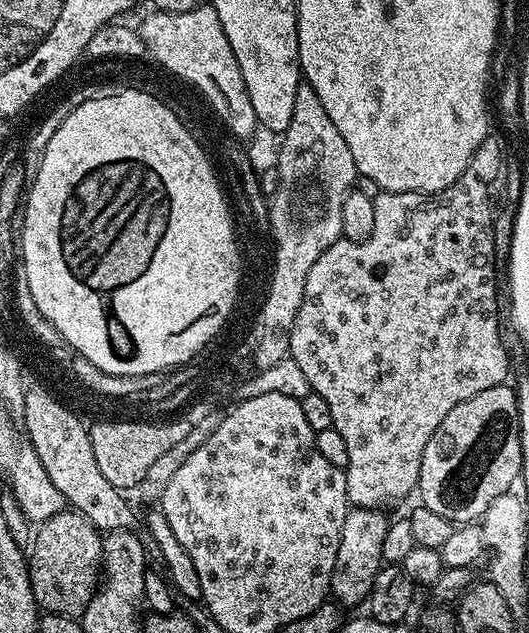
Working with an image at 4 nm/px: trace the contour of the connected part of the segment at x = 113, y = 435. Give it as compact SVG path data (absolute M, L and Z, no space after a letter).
M167 421L164 427L132 426L130 424L104 424L97 427L94 432L95 448L93 457L97 457L97 465L109 485L120 489L138 488L141 477L161 457L189 433L191 424L186 422Z

